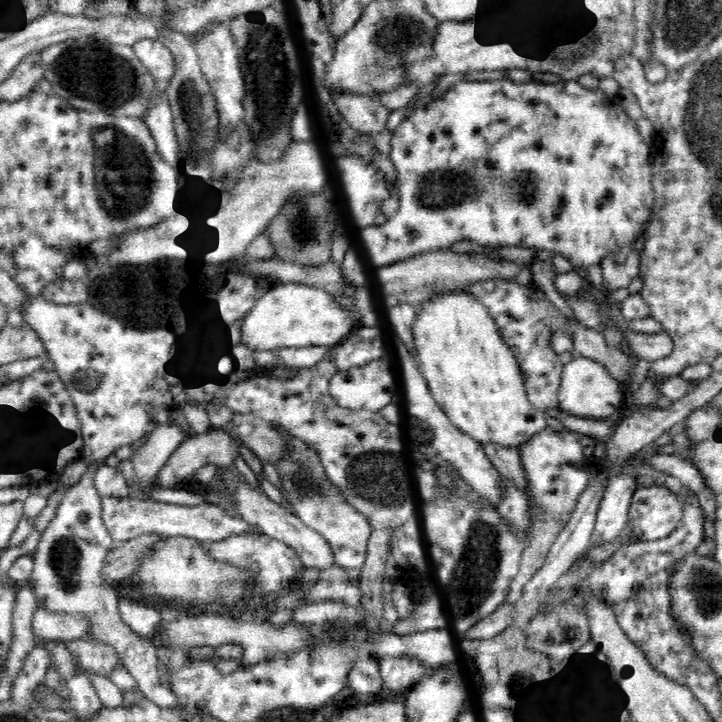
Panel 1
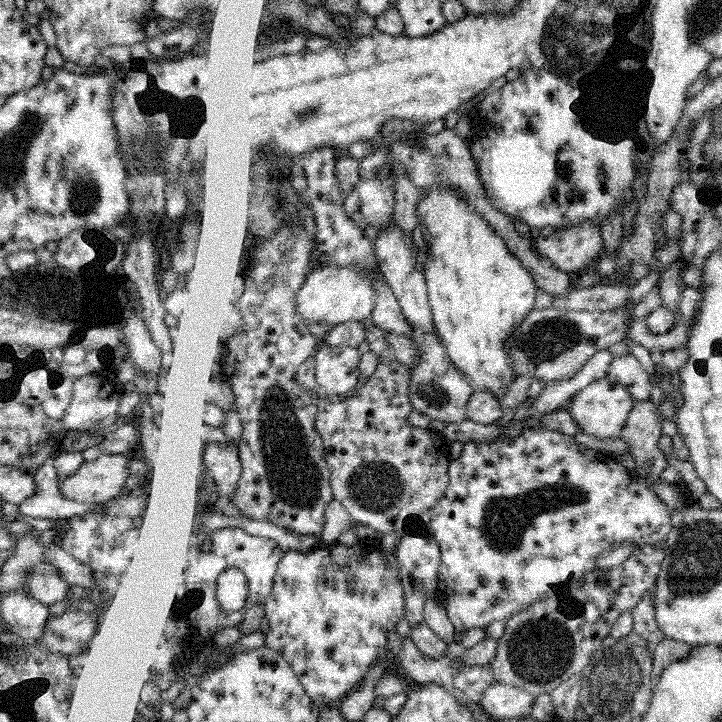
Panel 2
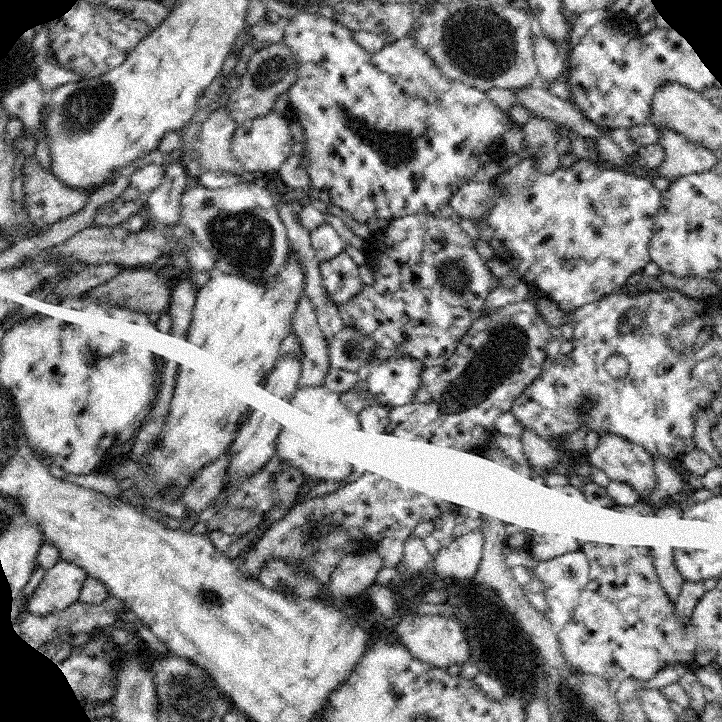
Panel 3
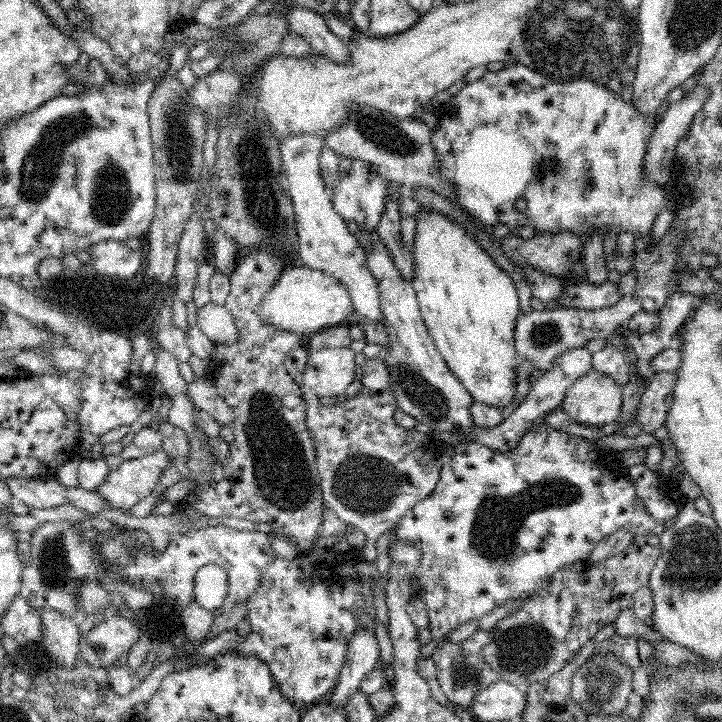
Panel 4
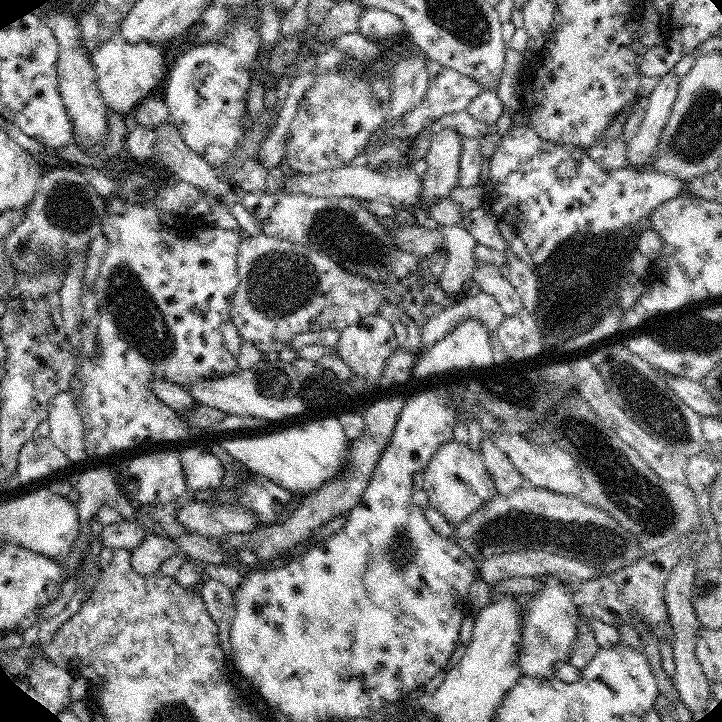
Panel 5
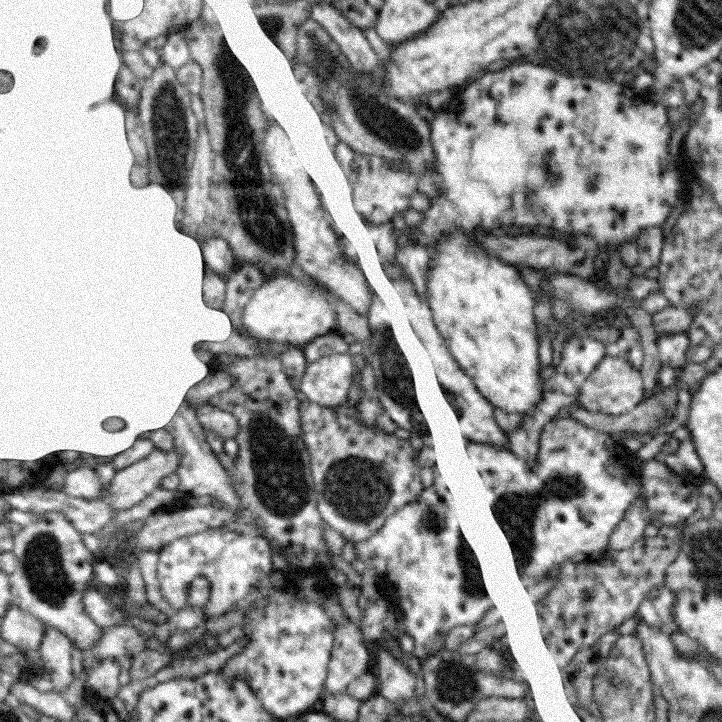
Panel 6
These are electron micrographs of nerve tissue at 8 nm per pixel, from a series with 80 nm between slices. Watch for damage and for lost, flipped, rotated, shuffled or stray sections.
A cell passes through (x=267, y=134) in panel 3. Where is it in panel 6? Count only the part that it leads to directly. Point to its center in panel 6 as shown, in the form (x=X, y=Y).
(x=614, y=389)

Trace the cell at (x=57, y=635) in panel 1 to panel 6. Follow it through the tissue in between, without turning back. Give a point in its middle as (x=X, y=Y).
(x=22, y=630)

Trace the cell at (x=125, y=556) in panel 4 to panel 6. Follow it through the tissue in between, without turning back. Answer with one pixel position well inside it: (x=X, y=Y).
(x=234, y=564)

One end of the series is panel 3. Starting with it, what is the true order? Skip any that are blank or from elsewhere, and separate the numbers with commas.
3, 2, 4, 6, 5, 1

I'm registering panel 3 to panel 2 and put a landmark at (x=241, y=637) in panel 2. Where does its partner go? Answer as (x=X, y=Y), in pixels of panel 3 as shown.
(x=665, y=283)

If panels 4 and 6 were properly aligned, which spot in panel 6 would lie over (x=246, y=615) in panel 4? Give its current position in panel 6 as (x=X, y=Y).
(x=233, y=621)

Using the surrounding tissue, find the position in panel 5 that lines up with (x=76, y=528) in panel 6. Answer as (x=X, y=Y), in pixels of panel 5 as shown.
(x=465, y=70)

